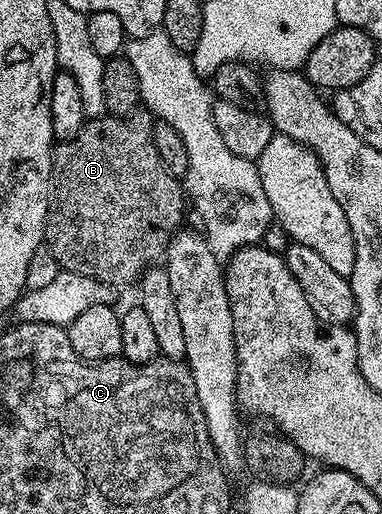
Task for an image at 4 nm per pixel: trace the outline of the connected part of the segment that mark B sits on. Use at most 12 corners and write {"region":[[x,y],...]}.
{"region":[[154,120],[53,148],[44,242],[121,287],[164,260],[187,195]]}

